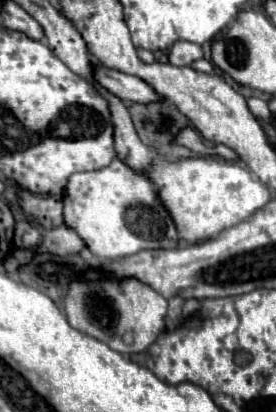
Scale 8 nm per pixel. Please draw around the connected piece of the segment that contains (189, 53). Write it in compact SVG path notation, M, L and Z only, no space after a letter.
M179 40L169 50L169 64L173 66L191 66L191 62L203 58L203 48L193 42Z

